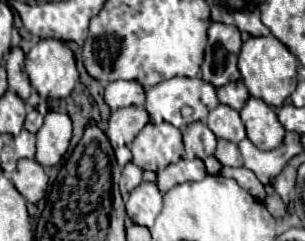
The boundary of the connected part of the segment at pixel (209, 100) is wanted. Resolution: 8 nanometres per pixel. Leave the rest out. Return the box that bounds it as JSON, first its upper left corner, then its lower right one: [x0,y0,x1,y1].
[145,77,219,127]

